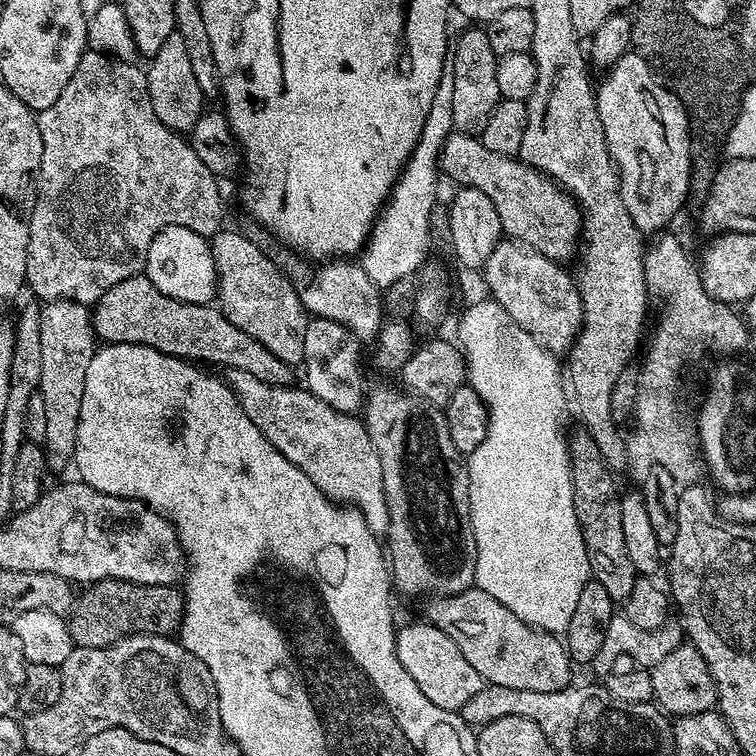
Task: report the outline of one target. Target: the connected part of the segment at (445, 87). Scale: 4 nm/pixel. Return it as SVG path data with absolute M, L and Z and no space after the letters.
M450 78L438 82L438 94L434 94L434 102L430 102L430 114L426 114L426 122L422 122L422 134L412 157L404 166L404 171L392 187L379 216L372 226L372 234L362 249L362 263L366 274L383 290L382 298L385 315L391 319L409 319L415 313L419 277L411 272L419 273L425 263L424 255L428 252L428 235L433 248L438 252L452 252L453 234L450 233L447 207L437 208L438 218L432 230L432 207L436 204L436 187L442 181L440 163L440 147L453 132L454 118L454 82Z

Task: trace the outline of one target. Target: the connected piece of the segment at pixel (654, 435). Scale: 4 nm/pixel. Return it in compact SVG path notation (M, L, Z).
M657 235L644 253L646 286L649 297L660 303L660 317L656 320L644 365L638 368L634 420L640 423L640 432L648 443L654 463L664 467L677 485L688 487L705 479L706 465L697 421L684 413L684 400L680 397L684 367L699 352L708 352L711 348L716 352L728 352L724 354L740 354L736 352L747 346L750 328L733 305L715 300L706 292L700 284L697 261L688 257L678 237L668 235Z

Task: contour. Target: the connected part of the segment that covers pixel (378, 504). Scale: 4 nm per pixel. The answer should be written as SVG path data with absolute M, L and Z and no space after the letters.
M227 369L226 382L235 392L242 410L246 410L250 422L254 422L254 426L258 426L258 430L262 430L265 438L287 460L294 462L294 466L298 466L298 470L306 473L327 494L329 500L357 508L362 514L362 518L366 518L366 526L370 526L372 532L377 534L387 533L390 514L382 486L382 462L378 458L378 450L370 438L363 419L326 406L326 402L322 402L322 398L318 398L313 392L309 392L303 387L300 387L300 389L296 388L297 386L268 385L266 382L254 378L254 374L246 374L246 370Z

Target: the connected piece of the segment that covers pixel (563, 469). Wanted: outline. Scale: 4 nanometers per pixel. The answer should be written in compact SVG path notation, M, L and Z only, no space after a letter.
M487 298L481 301L478 305L470 305L465 307L460 316L460 340L458 339L459 347L464 354L464 362L466 365L466 380L467 383L472 385L472 389L480 395L480 399L483 400L484 405L488 408L488 429L486 430L486 436L482 438L482 442L479 446L473 450L466 460L466 467L468 470L468 501L470 502L470 522L472 523L472 529L474 530L474 542L476 543L476 583L475 587L480 588L486 594L490 594L498 600L502 606L506 606L506 610L510 610L516 617L522 622L529 624L531 628L540 628L544 632L550 632L553 634L564 634L568 631L568 623L570 618L574 615L574 606L578 603L578 597L582 595L582 586L586 586L590 579L591 566L587 560L586 546L583 545L583 531L580 529L579 520L575 516L574 510L574 494L572 493L572 467L570 466L570 458L568 457L568 441L569 437L564 436L564 392L566 396L566 388L562 383L562 364L560 364L555 355L551 352L547 352L541 344L534 339L529 332L522 330L510 317L506 314L506 310L502 310L502 306L498 306L498 302L494 299Z

